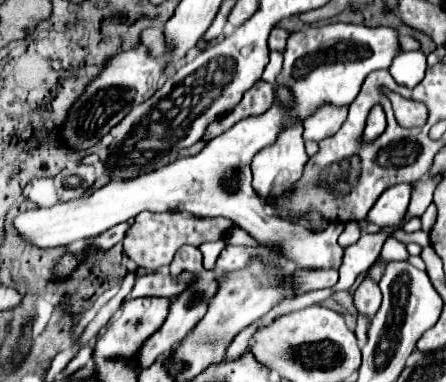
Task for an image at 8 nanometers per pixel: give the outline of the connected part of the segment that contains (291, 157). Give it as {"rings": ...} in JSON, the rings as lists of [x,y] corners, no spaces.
{"rings":[[[289,124],[289,128],[277,136],[277,140],[273,142],[273,146],[265,146],[251,164],[253,170],[253,188],[257,190],[259,198],[271,198],[271,196],[279,196],[283,194],[287,188],[291,188],[293,182],[297,182],[301,178],[303,166],[309,160],[305,146],[303,146],[303,124]]]}

